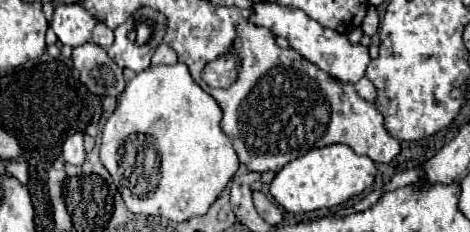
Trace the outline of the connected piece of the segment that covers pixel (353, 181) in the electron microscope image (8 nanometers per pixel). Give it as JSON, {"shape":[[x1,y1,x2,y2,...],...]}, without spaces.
{"shape":[[329,145,313,149,307,155,287,163,271,183,273,199,289,213,311,213,317,209,337,207,373,185,377,175,375,163,367,155,355,155,347,145]]}

